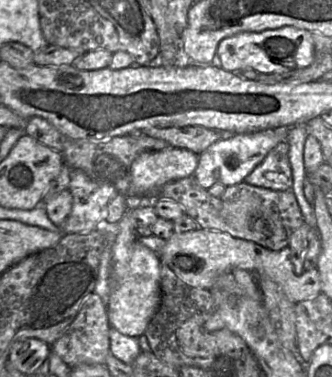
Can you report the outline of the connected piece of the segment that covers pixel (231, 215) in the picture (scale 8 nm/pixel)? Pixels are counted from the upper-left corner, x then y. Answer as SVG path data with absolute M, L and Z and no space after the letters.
M192 175L165 184L156 197L172 199L179 203L198 227L219 230L270 250L287 247L292 233L305 223L292 189L276 191L242 181L226 187L220 197L215 197L201 187Z

